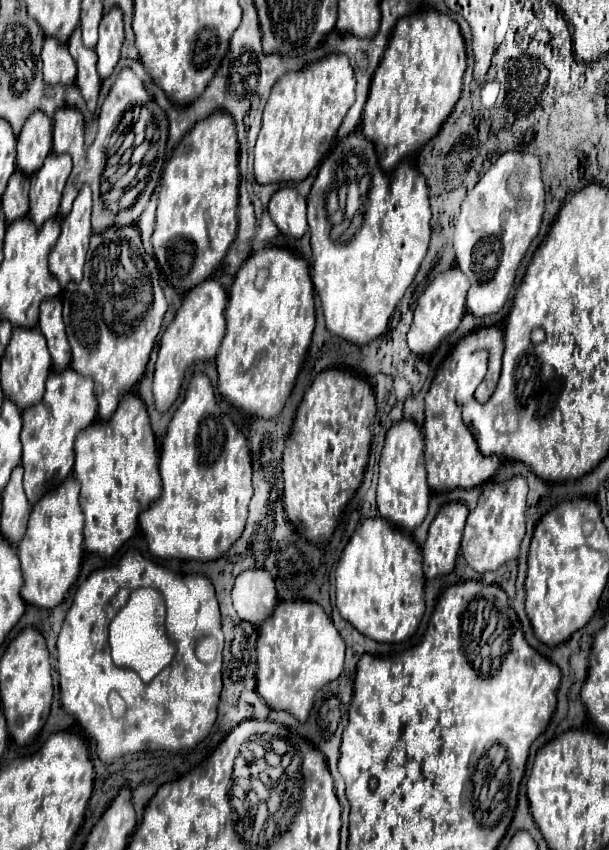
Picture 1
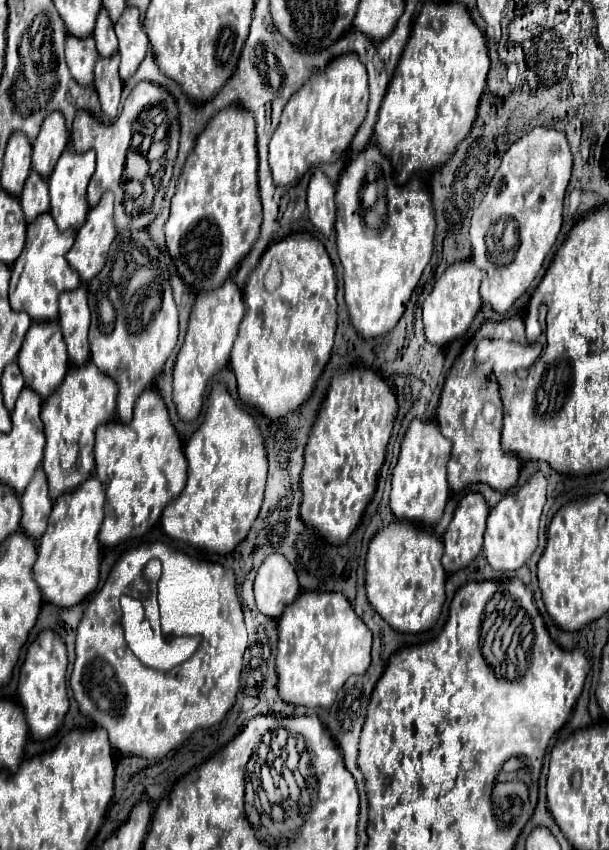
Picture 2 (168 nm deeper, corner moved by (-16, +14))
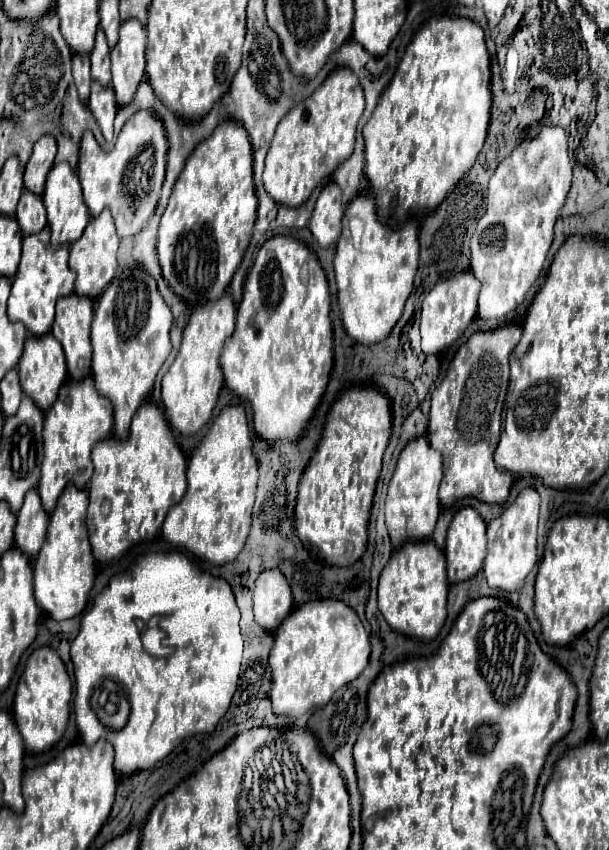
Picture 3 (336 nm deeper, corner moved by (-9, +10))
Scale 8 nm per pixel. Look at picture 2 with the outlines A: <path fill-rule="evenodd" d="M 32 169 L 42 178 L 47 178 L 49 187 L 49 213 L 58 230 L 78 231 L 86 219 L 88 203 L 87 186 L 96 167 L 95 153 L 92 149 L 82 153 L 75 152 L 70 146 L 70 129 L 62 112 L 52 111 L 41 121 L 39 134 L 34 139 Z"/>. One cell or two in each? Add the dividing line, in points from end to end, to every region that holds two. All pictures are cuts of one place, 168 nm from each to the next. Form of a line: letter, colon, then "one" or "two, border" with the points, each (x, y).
A: two, border (69, 146), (55, 161), (53, 170), (48, 178)

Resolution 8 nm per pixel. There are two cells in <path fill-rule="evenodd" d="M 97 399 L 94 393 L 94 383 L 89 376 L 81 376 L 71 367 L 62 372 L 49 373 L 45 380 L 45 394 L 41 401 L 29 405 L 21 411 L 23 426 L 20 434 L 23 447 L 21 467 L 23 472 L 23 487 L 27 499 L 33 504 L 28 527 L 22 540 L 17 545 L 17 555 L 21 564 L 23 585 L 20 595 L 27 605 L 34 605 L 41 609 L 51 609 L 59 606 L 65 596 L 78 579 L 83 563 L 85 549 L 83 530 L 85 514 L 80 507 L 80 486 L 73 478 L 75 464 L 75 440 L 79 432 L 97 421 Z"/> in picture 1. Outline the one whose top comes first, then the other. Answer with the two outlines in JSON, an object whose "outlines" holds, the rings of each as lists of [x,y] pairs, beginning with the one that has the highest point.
{"outlines":[[[[69,367],[62,372],[51,371],[45,380],[45,394],[41,401],[21,411],[21,467],[24,469],[24,492],[30,504],[36,504],[44,493],[73,477],[75,440],[79,432],[97,421],[97,406],[92,378],[81,376]]],[[[68,477],[58,488],[44,493],[32,507],[26,533],[16,547],[23,575],[20,595],[27,605],[41,609],[59,606],[78,579],[86,554],[83,547],[85,514],[79,497],[79,482]]]]}

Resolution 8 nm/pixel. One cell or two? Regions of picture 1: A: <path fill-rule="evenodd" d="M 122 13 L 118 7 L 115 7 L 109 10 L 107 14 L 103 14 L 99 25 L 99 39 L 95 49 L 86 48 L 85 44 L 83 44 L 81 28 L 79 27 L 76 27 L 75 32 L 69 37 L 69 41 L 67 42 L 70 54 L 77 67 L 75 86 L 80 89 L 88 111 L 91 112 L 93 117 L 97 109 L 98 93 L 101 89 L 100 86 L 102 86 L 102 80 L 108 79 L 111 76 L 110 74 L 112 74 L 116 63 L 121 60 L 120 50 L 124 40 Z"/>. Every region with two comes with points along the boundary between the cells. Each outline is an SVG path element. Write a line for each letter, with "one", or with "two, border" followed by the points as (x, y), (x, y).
A: two, border (95, 49), (94, 51), (97, 56), (96, 70), (101, 80)

